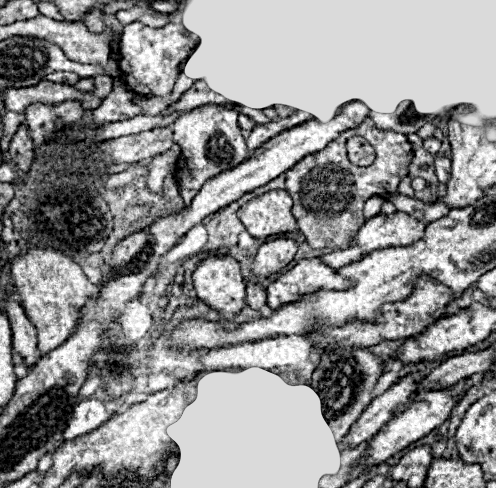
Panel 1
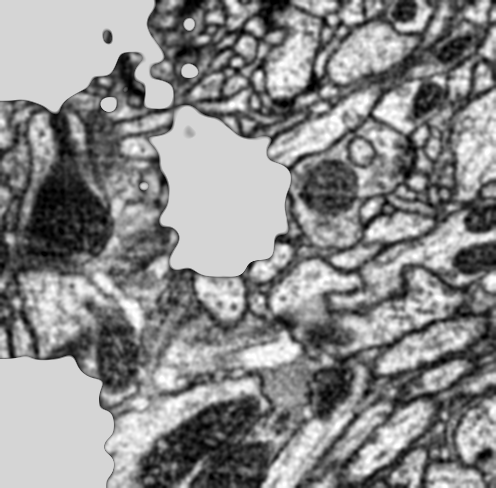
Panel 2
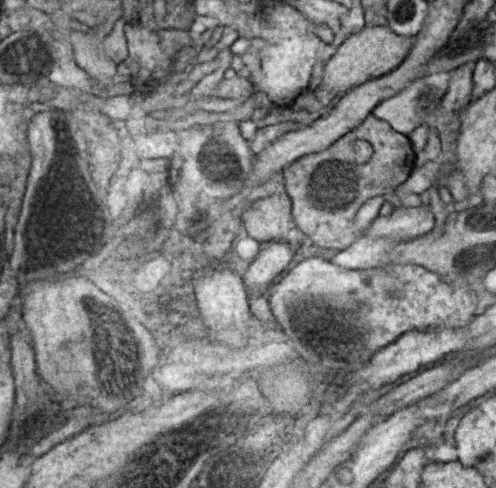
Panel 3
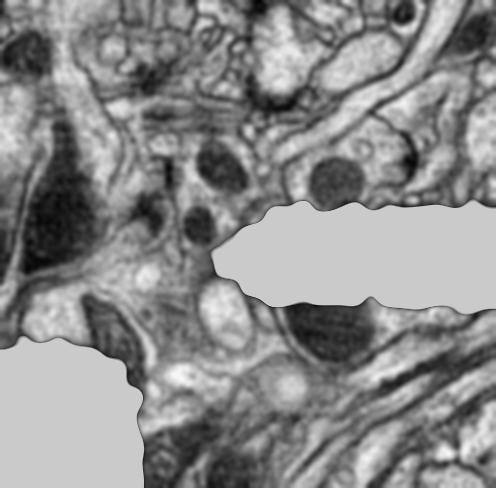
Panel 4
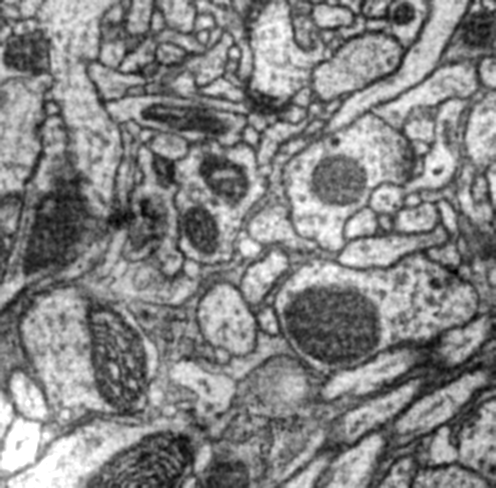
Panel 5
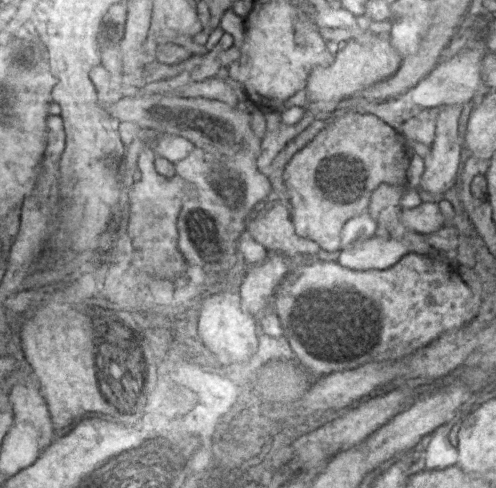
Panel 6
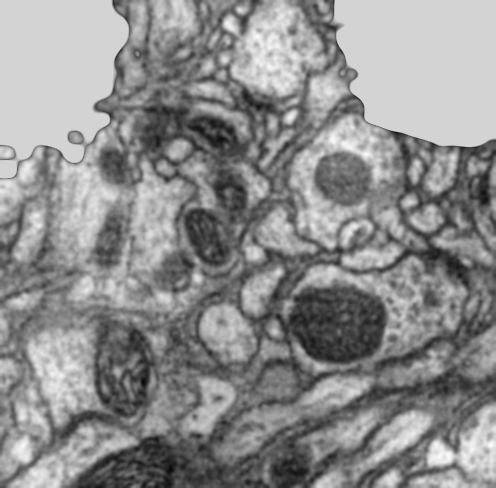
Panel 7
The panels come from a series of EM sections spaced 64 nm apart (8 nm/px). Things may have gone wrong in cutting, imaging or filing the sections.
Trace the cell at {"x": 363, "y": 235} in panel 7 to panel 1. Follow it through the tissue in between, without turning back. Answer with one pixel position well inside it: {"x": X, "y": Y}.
{"x": 373, "y": 206}

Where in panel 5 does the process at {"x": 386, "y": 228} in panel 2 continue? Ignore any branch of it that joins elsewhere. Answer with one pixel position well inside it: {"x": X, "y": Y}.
{"x": 426, "y": 218}

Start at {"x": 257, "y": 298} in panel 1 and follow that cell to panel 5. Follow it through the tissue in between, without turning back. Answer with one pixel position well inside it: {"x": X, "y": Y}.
{"x": 267, "y": 319}

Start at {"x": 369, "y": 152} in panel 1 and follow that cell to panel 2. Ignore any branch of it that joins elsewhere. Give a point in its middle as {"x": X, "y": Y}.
{"x": 361, "y": 152}

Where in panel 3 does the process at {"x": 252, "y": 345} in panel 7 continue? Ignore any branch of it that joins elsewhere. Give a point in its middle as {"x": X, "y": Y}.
{"x": 222, "y": 298}

